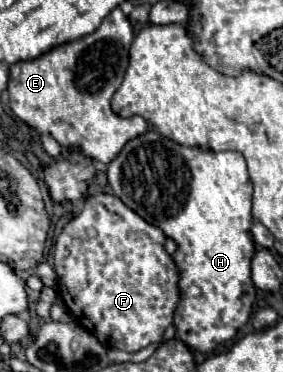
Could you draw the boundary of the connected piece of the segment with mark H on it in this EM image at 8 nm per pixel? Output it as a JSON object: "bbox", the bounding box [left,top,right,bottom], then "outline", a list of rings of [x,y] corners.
{"bbox":[107,130,255,354],"outline":[[[149,130],[127,142],[119,156],[109,164],[107,178],[115,196],[125,206],[149,224],[161,228],[165,236],[173,238],[177,244],[173,254],[173,262],[179,272],[179,304],[173,316],[177,336],[191,350],[203,354],[211,354],[215,352],[215,346],[233,340],[247,324],[255,306],[255,284],[251,280],[251,258],[255,254],[255,242],[251,238],[253,184],[245,158],[239,152],[187,148],[155,130]]]}

